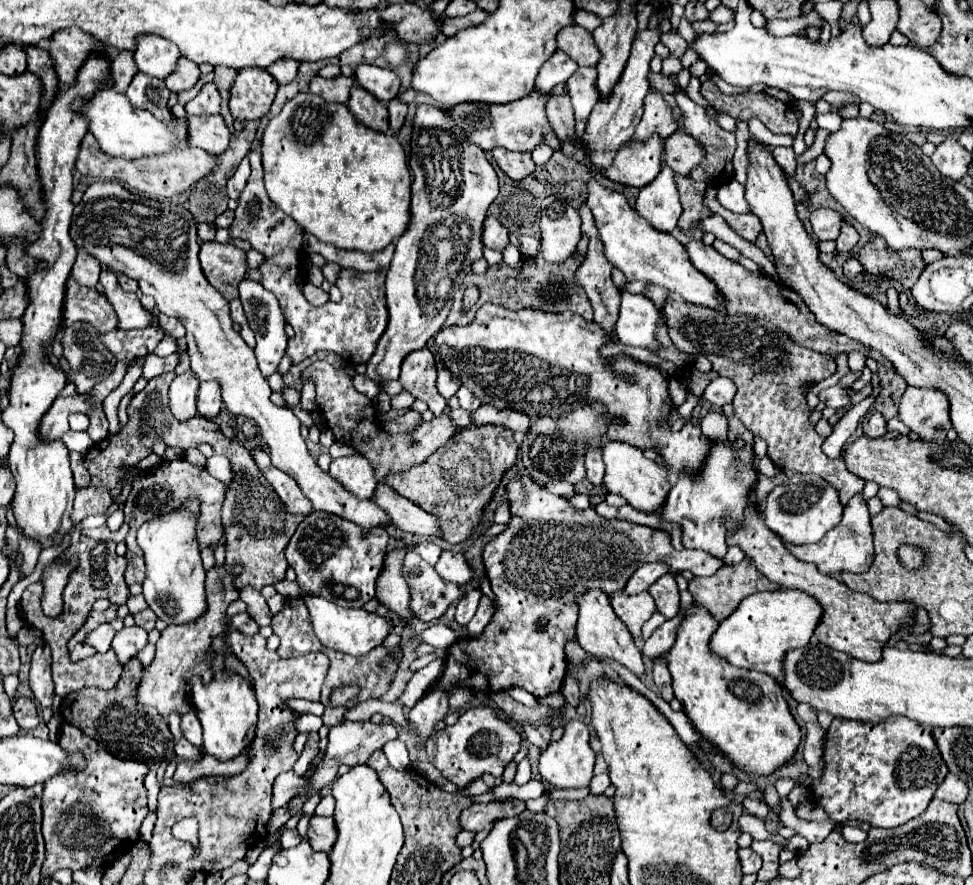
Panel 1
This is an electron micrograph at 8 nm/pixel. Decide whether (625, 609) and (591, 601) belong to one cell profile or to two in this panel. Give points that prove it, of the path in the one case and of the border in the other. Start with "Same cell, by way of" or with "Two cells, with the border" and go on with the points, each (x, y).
Two cells, with the border (610, 597), (610, 604), (612, 605), (612, 608), (614, 608), (616, 616), (628, 627), (630, 634), (634, 637), (635, 643), (640, 644)

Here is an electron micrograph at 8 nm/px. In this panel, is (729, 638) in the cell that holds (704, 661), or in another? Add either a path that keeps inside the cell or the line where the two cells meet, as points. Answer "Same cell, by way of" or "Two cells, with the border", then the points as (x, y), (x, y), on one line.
Two cells, with the border (719, 623), (716, 631), (710, 638), (709, 651), (712, 651), (713, 655), (725, 660), (725, 663), (731, 664), (733, 667), (761, 672), (769, 676)

